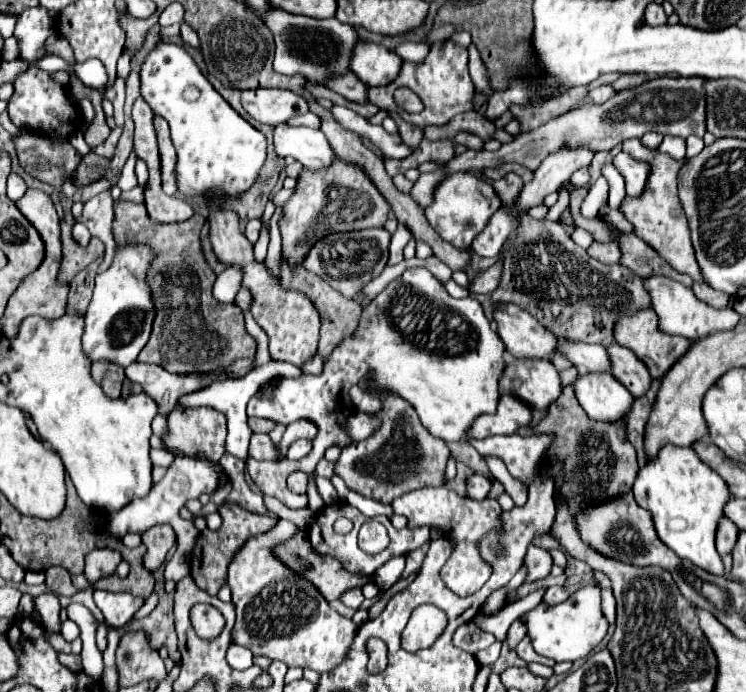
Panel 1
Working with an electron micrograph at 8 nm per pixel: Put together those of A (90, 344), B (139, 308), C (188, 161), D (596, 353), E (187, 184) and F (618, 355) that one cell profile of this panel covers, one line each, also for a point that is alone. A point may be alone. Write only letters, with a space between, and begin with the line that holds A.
A B
C E
D
F

